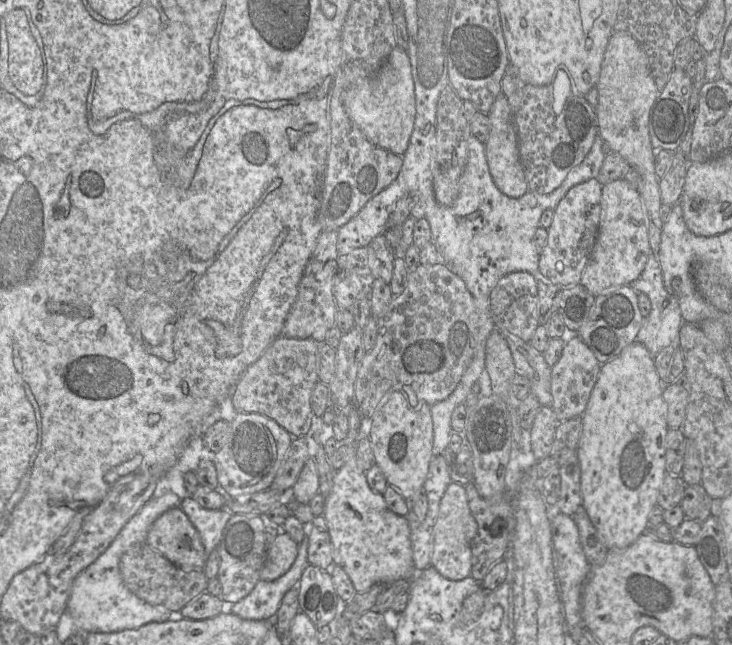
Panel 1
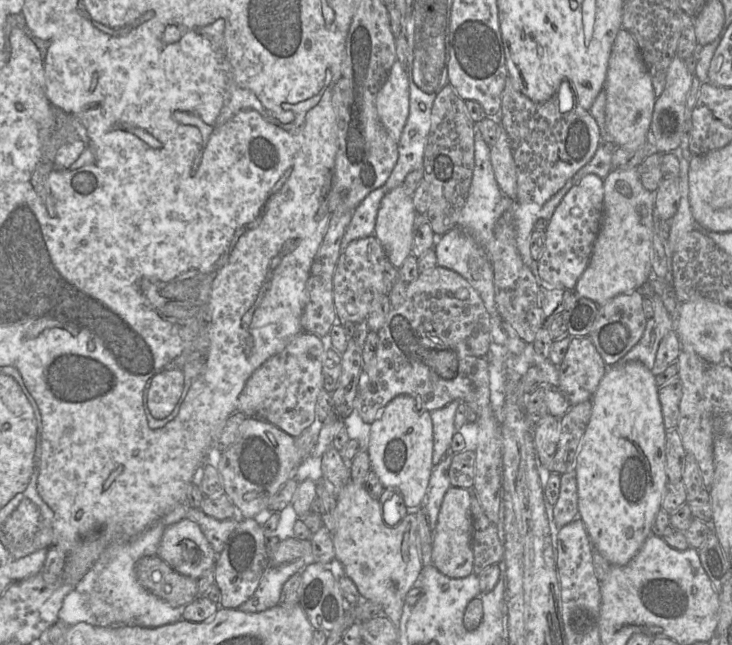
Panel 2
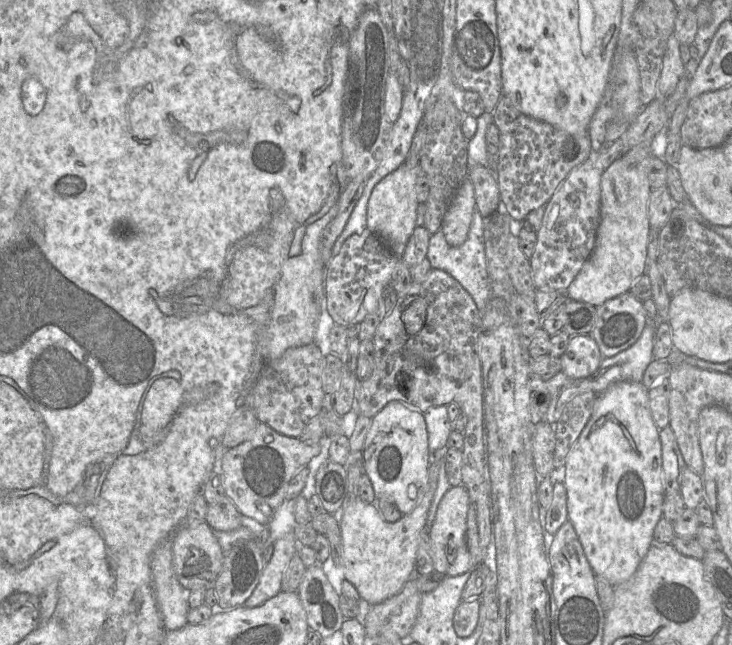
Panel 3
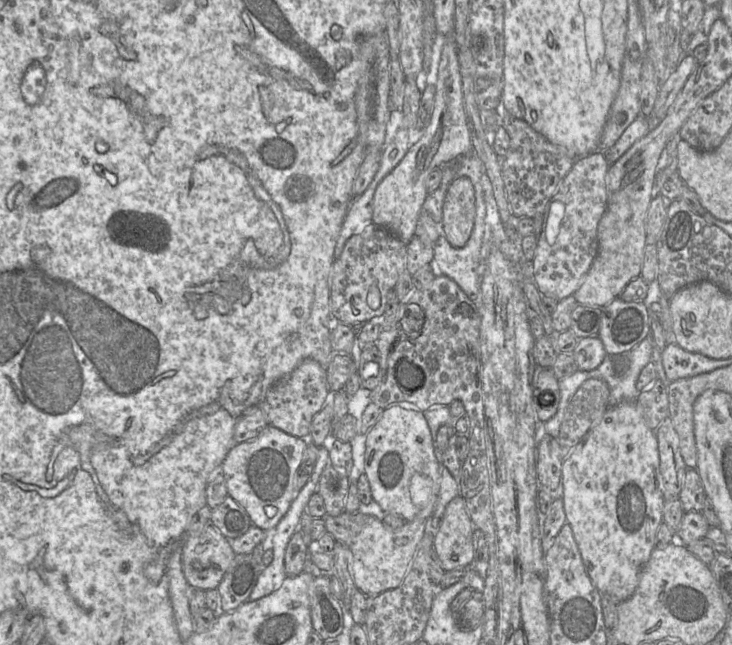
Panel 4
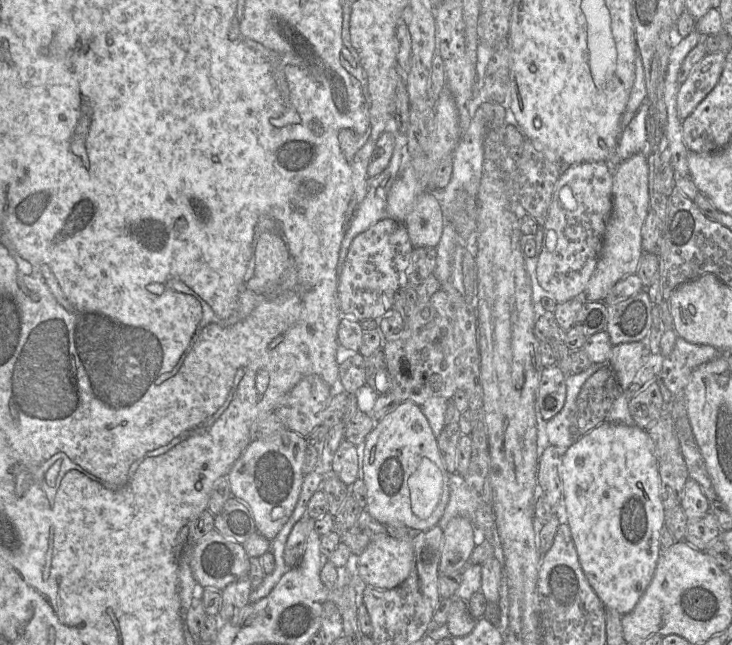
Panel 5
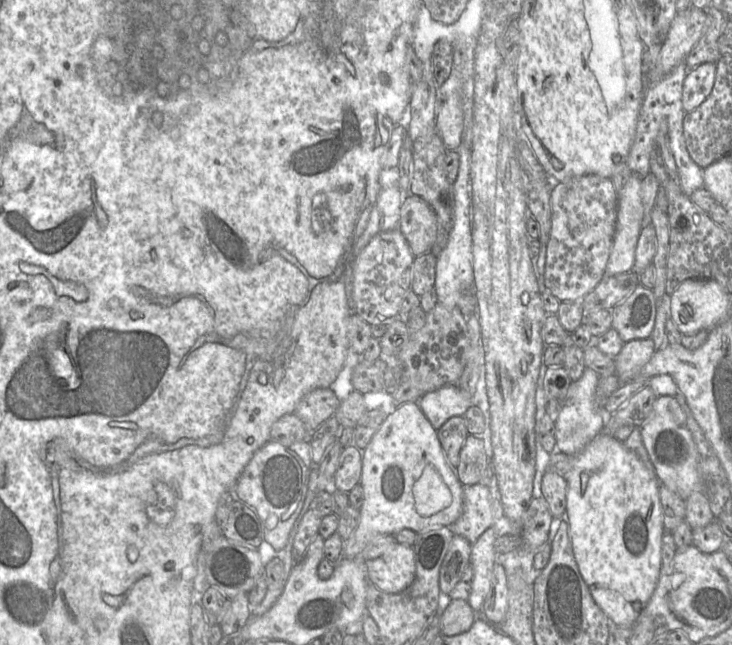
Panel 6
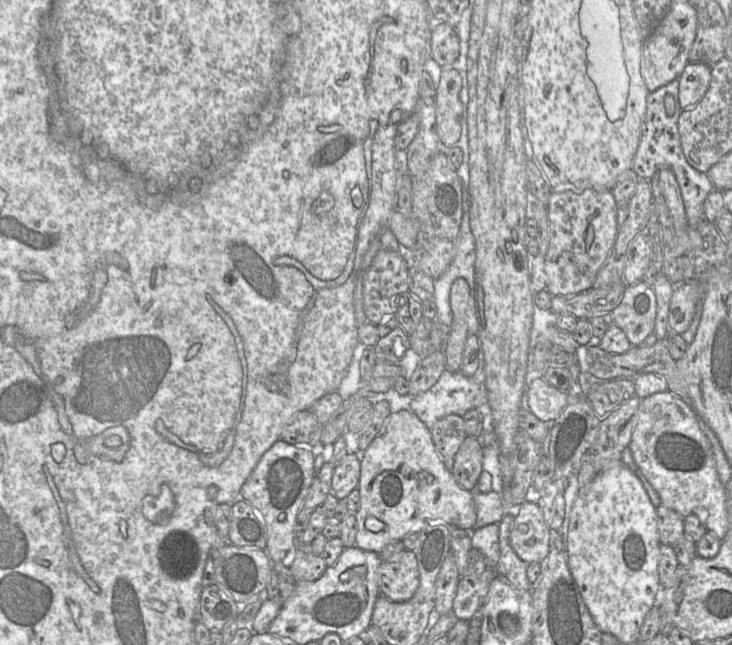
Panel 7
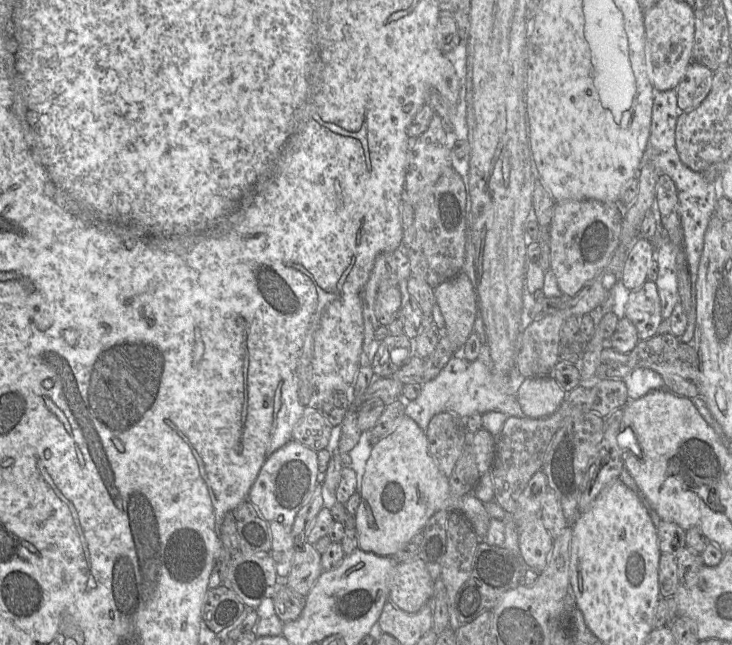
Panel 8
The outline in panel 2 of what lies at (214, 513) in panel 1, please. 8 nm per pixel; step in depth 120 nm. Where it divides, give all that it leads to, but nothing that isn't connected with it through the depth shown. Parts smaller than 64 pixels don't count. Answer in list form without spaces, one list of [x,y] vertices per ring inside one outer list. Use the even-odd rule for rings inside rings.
[[[186,506],[186,518],[196,522],[210,542],[215,553],[219,555],[238,523],[233,518],[219,520],[208,516],[199,508]]]

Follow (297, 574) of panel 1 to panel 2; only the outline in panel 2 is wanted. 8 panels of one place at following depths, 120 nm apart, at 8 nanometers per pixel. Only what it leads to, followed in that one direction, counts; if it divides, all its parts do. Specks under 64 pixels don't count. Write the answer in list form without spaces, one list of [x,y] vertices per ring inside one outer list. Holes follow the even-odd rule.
[[[310,539],[301,540],[304,555],[280,566],[269,565],[261,581],[249,600],[238,607],[240,611],[262,612],[280,603],[280,596],[285,582],[295,573],[302,572],[306,565],[315,562]]]

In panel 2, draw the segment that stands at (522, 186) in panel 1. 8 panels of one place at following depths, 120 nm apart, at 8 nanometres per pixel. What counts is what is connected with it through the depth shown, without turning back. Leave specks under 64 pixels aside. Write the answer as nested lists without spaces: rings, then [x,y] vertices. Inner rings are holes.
[[[501,125],[497,141],[490,147],[490,160],[500,190],[511,199],[515,199],[517,193],[516,165],[509,138]]]

